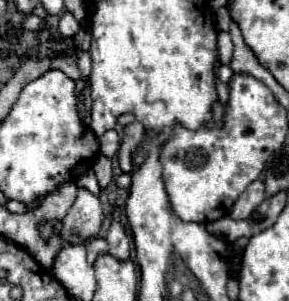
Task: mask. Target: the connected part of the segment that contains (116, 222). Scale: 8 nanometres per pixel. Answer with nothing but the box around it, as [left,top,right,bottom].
[105,207,131,261]

